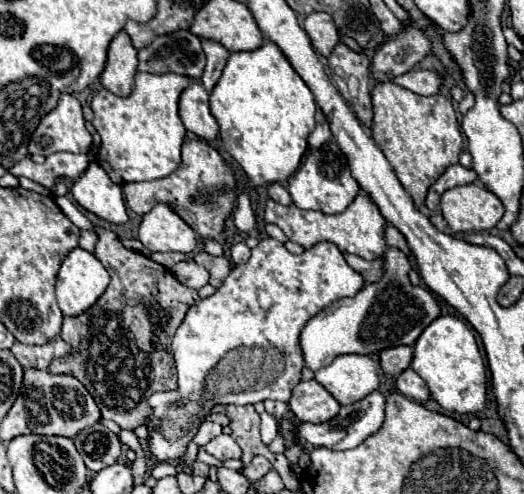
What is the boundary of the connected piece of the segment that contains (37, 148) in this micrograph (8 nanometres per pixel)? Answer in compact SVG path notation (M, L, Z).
M61 94L59 104L41 120L37 130L31 134L29 154L51 156L55 152L89 152L91 142L93 138L85 128L85 118L79 100L73 94Z

